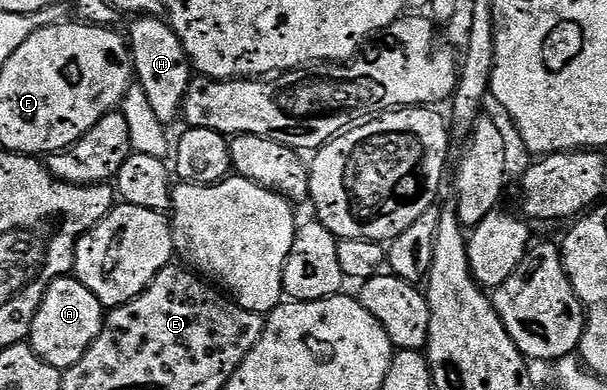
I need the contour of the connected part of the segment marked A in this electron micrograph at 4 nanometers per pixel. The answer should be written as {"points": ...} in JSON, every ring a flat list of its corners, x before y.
{"points":[[76,276,56,278,35,312,27,341,47,364,64,372,83,360,87,348,91,348,103,328,105,315,101,301]]}

